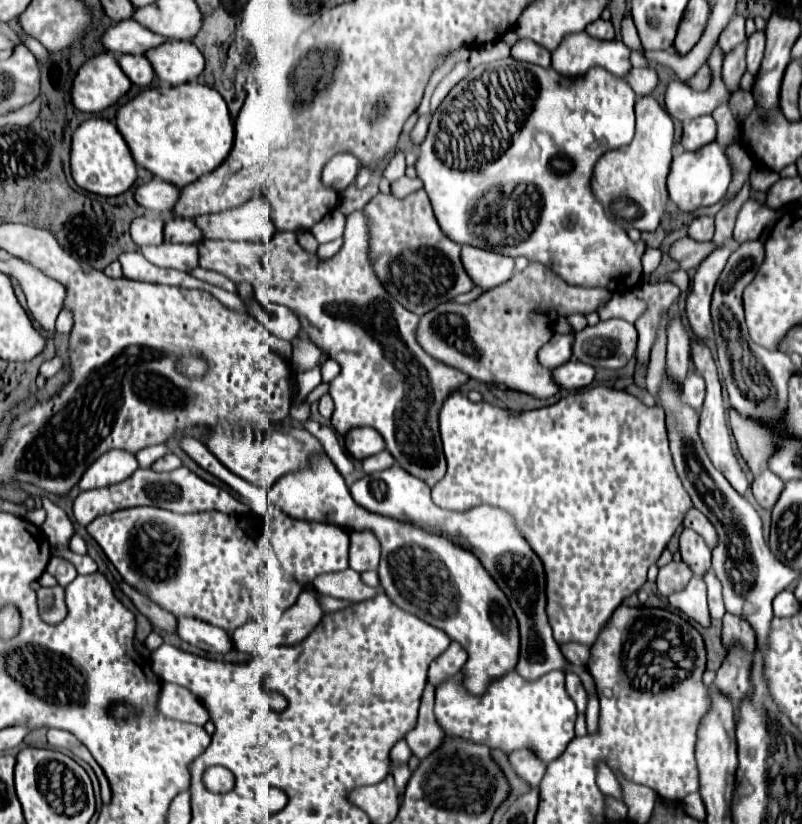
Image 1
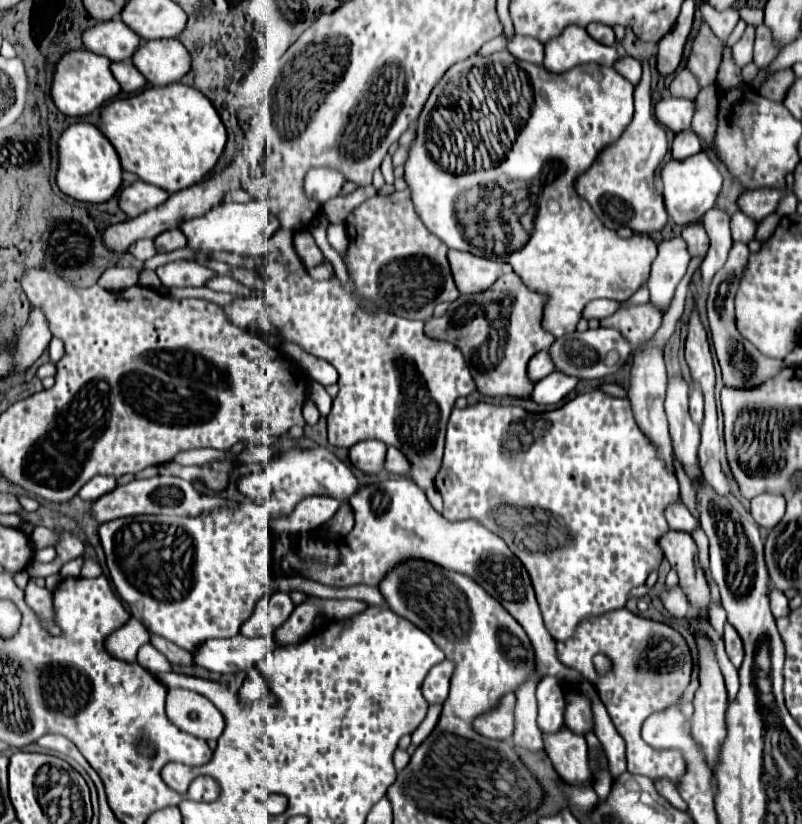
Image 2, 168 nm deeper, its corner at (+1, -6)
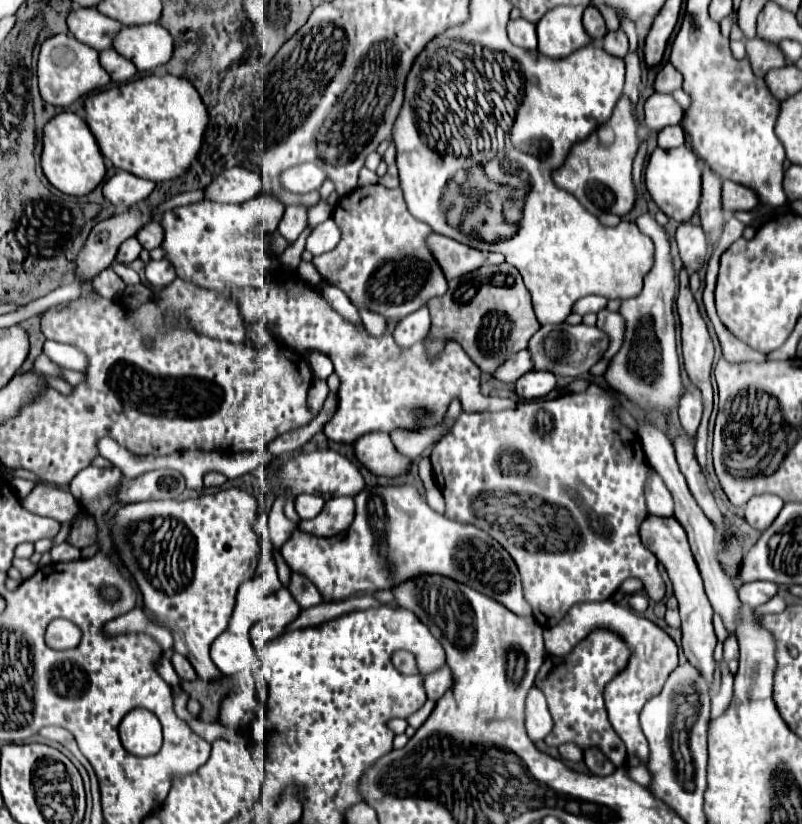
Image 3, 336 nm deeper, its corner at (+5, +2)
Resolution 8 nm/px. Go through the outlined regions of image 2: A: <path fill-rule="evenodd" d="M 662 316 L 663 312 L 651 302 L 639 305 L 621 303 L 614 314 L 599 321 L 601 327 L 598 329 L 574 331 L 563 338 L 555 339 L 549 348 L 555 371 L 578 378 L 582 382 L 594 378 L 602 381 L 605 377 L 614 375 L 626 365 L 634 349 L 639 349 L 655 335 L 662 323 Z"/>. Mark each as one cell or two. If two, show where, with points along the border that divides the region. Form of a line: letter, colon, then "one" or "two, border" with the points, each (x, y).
A: two, border (601, 327), (614, 327), (635, 348)

